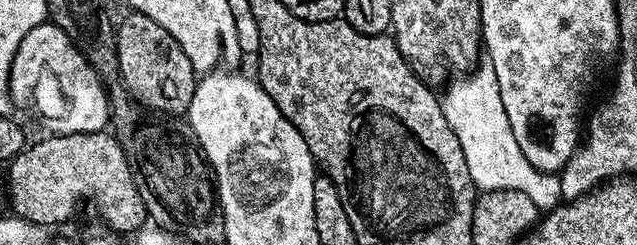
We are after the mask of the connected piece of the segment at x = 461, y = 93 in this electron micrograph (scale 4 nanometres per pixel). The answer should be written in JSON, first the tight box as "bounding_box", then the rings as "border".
{"bounding_box":[442,63,561,210],"border":[[[481,63],[475,70],[456,78],[448,93],[443,93],[442,103],[446,122],[450,122],[454,134],[458,134],[458,142],[462,142],[466,167],[477,189],[486,192],[522,190],[522,194],[530,194],[531,200],[542,210],[551,210],[561,203],[559,175],[539,172],[532,166],[526,154],[522,154],[522,146],[518,146],[514,130],[510,130],[510,118],[506,118],[506,110],[502,106],[502,94],[498,90],[492,63]]]}

